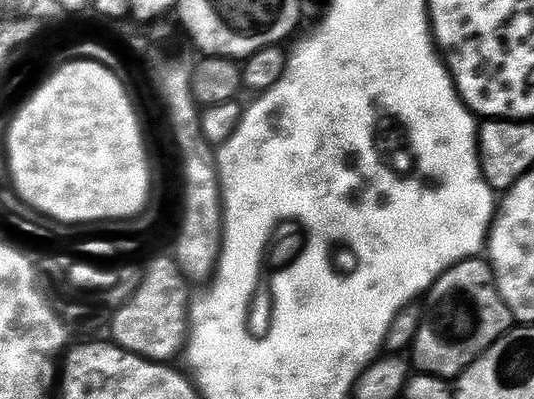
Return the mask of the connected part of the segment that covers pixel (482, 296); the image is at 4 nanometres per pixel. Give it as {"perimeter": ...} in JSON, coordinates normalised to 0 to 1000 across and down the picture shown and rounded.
{"perimeter":[[[869,652],[841,669],[798,739],[800,777],[796,767],[773,860],[773,917],[783,935],[839,952],[858,950],[938,840],[957,825],[961,799],[927,717],[927,687],[910,654],[897,654]]]}

